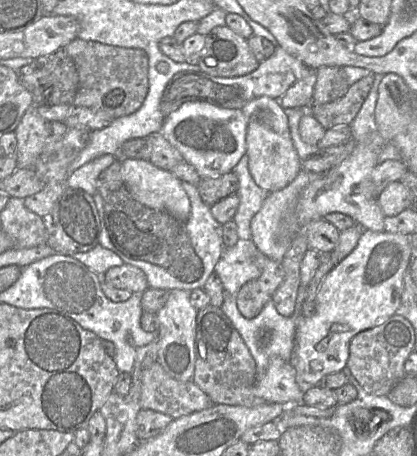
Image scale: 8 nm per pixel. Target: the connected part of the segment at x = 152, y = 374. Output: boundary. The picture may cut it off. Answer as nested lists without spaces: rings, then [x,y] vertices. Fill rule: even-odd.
[[[156,361],[142,373],[140,406],[143,410],[154,410],[169,415],[173,420],[212,406],[209,396],[193,380],[181,382],[171,377]]]

